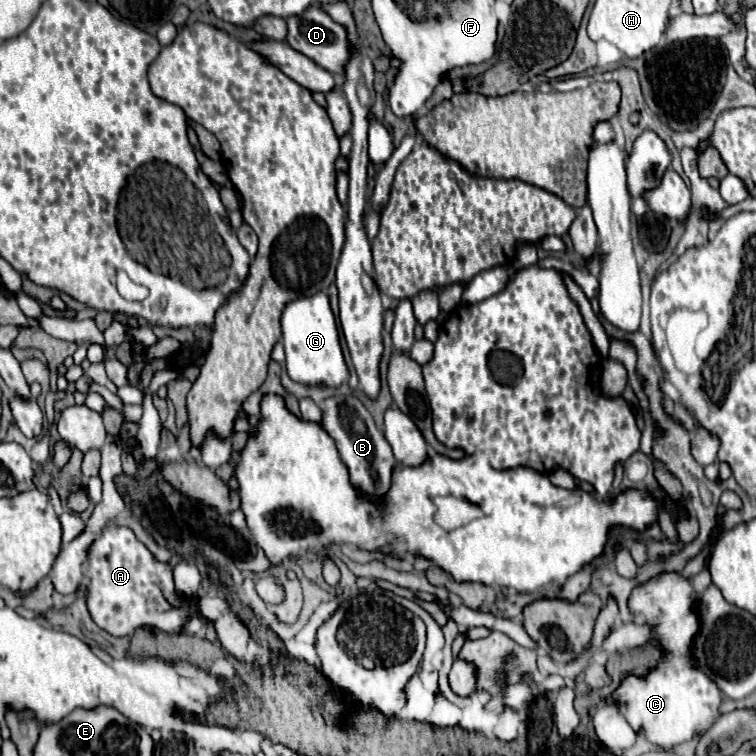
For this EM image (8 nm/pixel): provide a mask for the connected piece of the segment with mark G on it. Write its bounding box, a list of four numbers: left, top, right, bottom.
[282,293,348,387]

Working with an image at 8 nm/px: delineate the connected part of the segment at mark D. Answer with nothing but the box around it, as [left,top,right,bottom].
[288,5,348,73]

